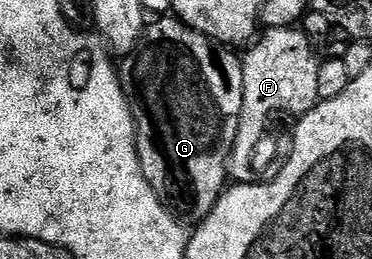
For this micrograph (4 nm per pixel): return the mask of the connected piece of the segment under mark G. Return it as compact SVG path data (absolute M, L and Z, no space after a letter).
M170 18L155 19L158 21L147 27L137 46L121 57L120 79L134 116L138 161L144 178L171 212L201 222L216 206L228 184L227 164L234 145L234 133L228 128L226 132L226 120L237 121L242 113L242 60L234 53L237 51L215 44L181 20L166 19Z

